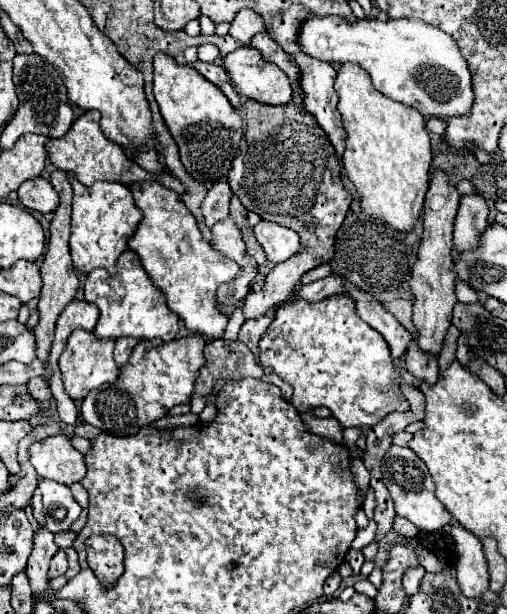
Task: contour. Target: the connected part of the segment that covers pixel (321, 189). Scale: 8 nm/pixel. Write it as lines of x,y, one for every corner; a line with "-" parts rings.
244,102
246,108
246,148
234,158
228,182
242,204
264,220
278,222
302,236
302,248
284,264
276,264
266,276
260,292
244,300
244,318
262,318
270,308
290,300
302,274
334,256
336,232
344,222
352,196
344,190
340,178
340,160
312,114
300,112
292,102
282,106

